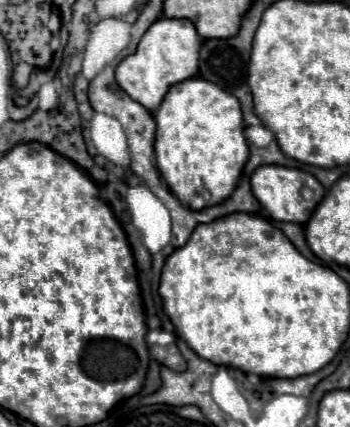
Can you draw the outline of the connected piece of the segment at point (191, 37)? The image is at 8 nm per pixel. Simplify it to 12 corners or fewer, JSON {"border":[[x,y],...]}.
{"border":[[161,17],[119,63],[117,83],[155,111],[197,75],[201,37]]}

